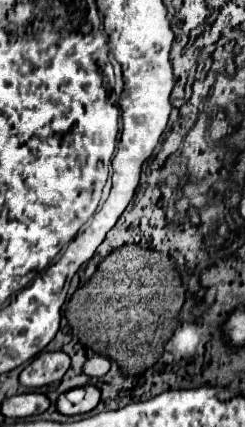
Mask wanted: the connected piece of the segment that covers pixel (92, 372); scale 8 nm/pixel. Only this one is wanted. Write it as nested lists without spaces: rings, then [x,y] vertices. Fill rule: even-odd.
[[[94,356],[90,358],[90,362],[84,364],[84,372],[89,377],[102,377],[104,376],[111,367],[111,362],[104,356]]]

